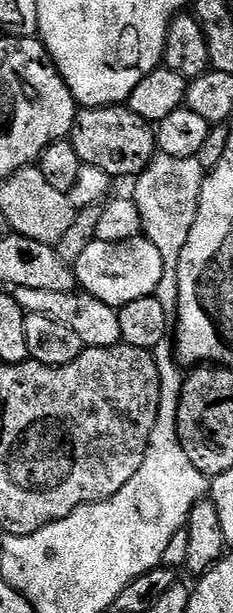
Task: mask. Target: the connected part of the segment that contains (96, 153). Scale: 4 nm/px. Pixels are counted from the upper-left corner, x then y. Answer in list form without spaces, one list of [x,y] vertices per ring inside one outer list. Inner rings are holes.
[[[127,105],[85,107],[77,110],[70,141],[83,166],[102,169],[102,173],[113,177],[140,176],[158,154],[153,124],[138,117],[138,113],[134,113]]]

